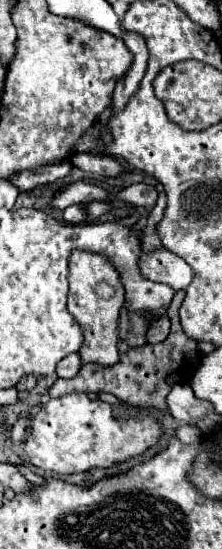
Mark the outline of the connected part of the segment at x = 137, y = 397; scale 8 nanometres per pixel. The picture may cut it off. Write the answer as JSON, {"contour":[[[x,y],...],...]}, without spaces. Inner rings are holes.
{"contour":[[[177,291],[171,305],[169,305],[169,319],[171,319],[171,333],[163,343],[157,345],[143,345],[137,349],[129,349],[121,355],[119,363],[113,367],[101,367],[95,363],[87,363],[81,367],[81,371],[71,377],[71,379],[57,379],[53,387],[49,389],[51,397],[63,397],[65,393],[85,393],[85,389],[95,389],[95,391],[107,391],[113,393],[119,401],[135,405],[135,407],[155,407],[155,409],[167,409],[165,397],[171,391],[173,383],[183,383],[191,379],[191,373],[199,365],[199,349],[191,349],[193,343],[189,337],[185,337],[181,325],[179,325],[179,307],[183,303],[185,291]],[[193,351],[193,359],[189,355]],[[187,353],[187,355],[185,355]],[[193,365],[193,371],[191,371]]]}

